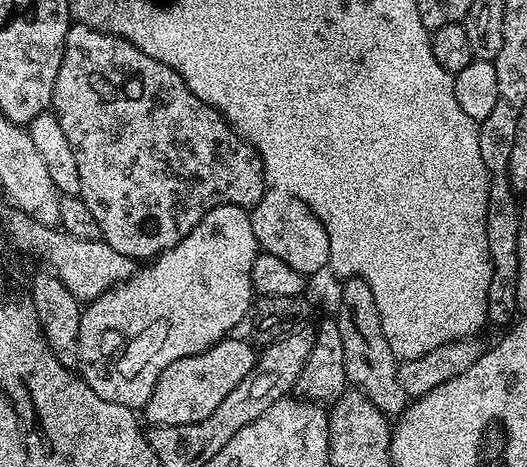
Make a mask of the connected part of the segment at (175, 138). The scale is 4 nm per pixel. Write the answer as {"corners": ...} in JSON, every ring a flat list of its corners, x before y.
{"corners":[[75,22,67,32,67,41,63,47,61,58,61,70,57,70,57,82,53,86,53,98,51,108,56,118,61,122,61,130,65,130,65,138,69,138,69,146,73,146,73,154,77,158,77,174,81,174,81,186,79,195,83,197,85,206,89,206,89,214,97,218,97,226,101,240,135,262,147,262,159,255,160,252,169,250,181,242,201,222,201,218,209,210,213,210,218,204,232,204,238,208,248,210,254,208,257,202,261,202,265,185,263,183,263,163,259,156,234,130,231,129,226,118,215,108,210,108,165,62,157,62,157,58,149,58,137,46,133,46,125,38,114,36,108,32,98,32,96,28,90,28,84,24]]}

